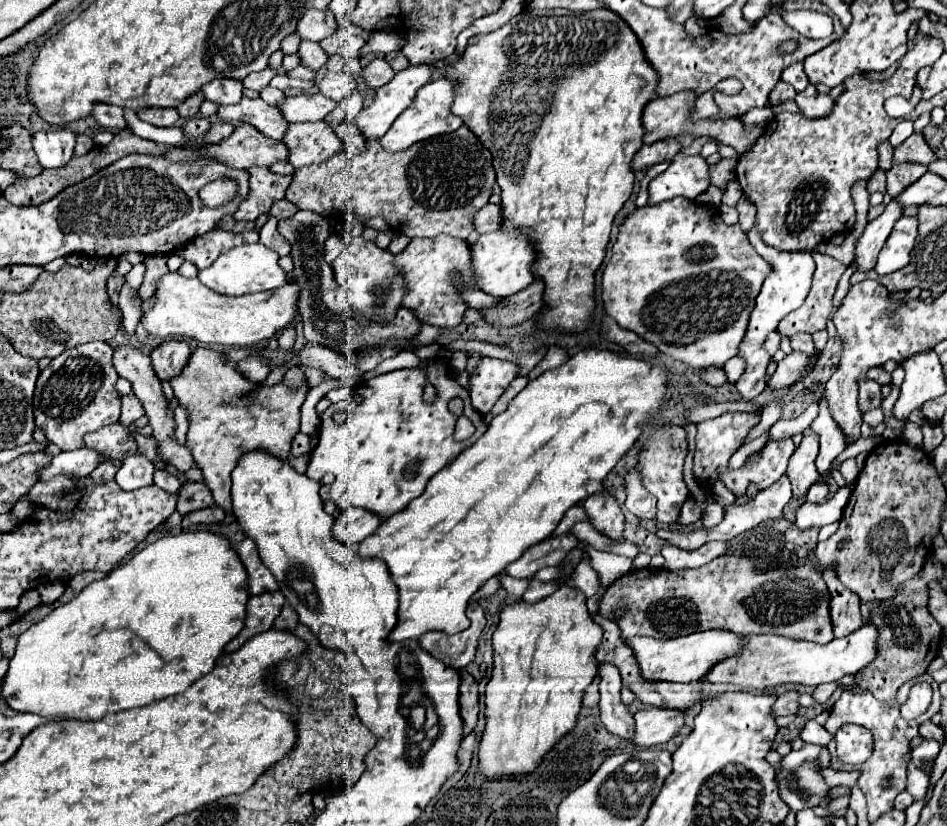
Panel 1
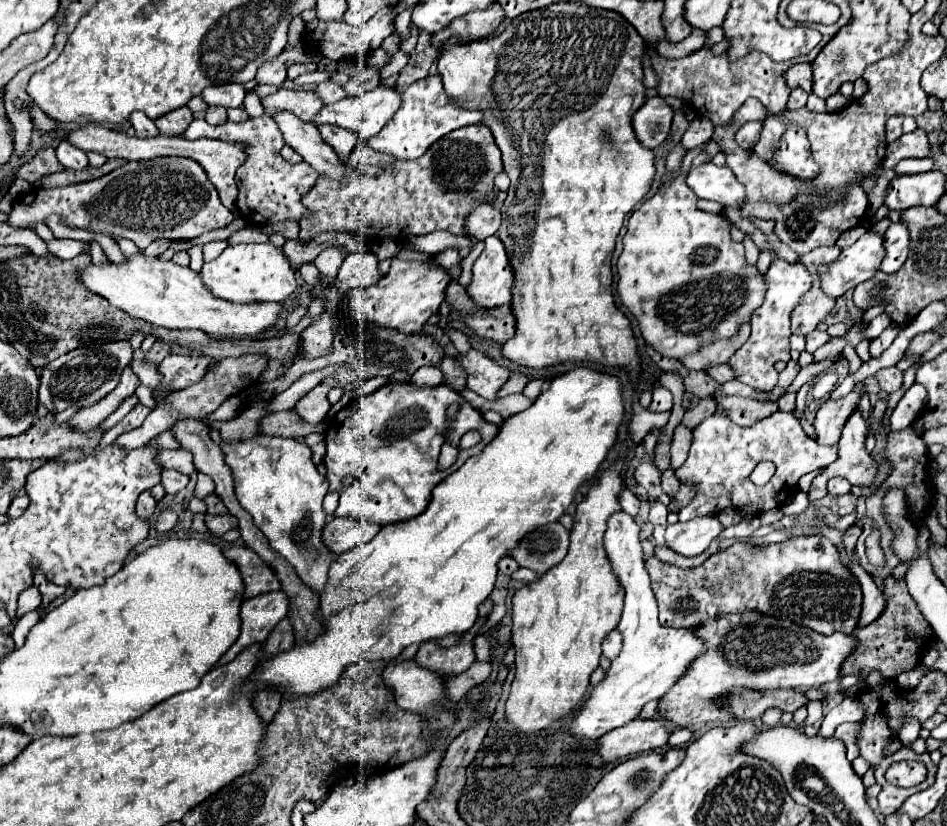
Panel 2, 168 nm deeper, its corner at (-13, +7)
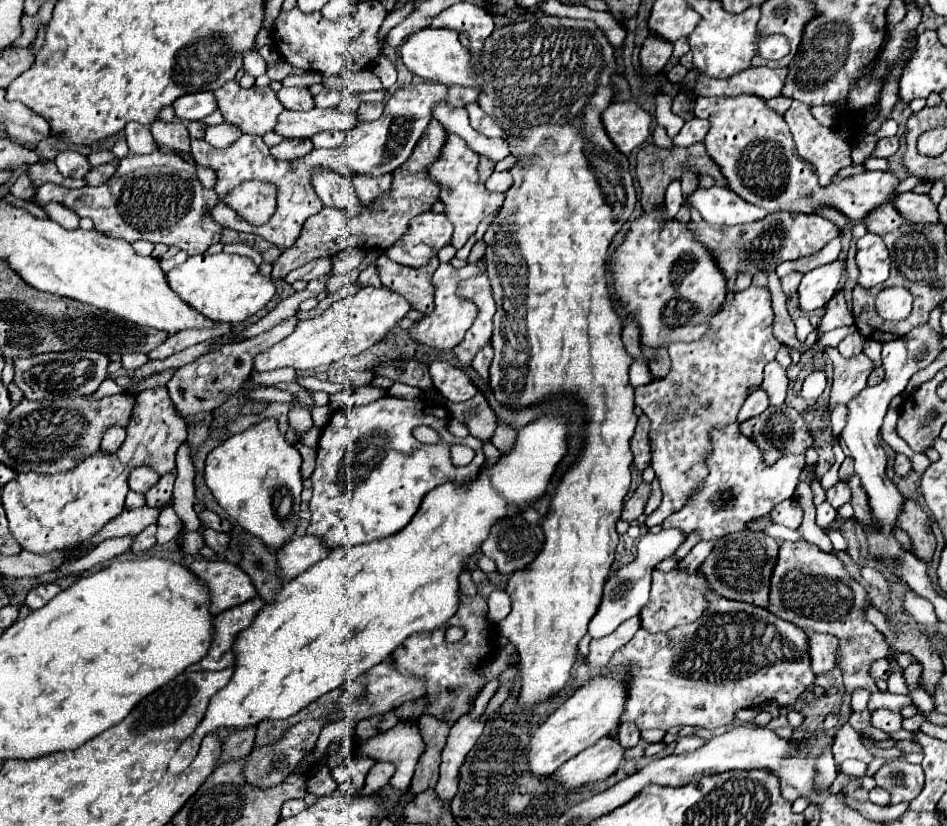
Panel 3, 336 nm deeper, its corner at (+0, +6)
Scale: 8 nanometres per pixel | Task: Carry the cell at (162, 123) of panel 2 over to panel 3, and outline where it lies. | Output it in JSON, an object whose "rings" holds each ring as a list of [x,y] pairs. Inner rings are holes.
{"rings":[[[154,121],[152,133],[154,133],[154,139],[160,147],[164,147],[172,153],[190,155],[190,137],[188,137],[188,129],[184,123]]]}

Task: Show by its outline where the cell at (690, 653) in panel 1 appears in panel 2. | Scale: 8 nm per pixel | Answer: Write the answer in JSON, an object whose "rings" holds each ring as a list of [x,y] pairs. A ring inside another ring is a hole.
{"rings":[[[619,510],[607,520],[605,532],[605,552],[611,562],[611,568],[625,590],[625,606],[619,622],[619,632],[623,634],[623,650],[617,660],[611,662],[611,668],[605,674],[605,680],[593,688],[591,696],[583,708],[575,714],[571,732],[579,738],[597,740],[605,732],[627,724],[633,720],[645,702],[659,700],[667,690],[675,686],[679,676],[707,652],[707,644],[695,630],[689,628],[665,628],[657,620],[657,600],[651,590],[651,580],[643,566],[643,552],[639,540],[639,526],[633,516]]]}

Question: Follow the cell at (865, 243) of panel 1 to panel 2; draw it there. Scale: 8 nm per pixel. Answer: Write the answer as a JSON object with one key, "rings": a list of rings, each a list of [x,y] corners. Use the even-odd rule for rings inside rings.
{"rings":[[[865,232],[853,246],[841,250],[839,260],[827,268],[819,268],[821,286],[829,296],[843,296],[857,284],[873,278],[885,256],[885,234]]]}

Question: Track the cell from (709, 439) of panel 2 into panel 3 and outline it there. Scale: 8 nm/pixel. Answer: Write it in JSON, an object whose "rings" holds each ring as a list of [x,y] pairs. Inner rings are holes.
{"rings":[[[734,423],[714,431],[712,455],[706,463],[710,469],[708,477],[678,513],[664,519],[662,529],[680,529],[684,537],[698,533],[700,541],[712,541],[744,529],[748,521],[768,515],[774,505],[794,497],[794,489],[800,483],[800,473],[804,469],[804,455],[784,455],[778,463],[766,465],[760,449],[748,441],[738,431],[738,423]]]}

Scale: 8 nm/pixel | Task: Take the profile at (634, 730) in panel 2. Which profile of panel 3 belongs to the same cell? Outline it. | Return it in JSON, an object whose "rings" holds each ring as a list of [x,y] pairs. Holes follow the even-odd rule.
{"rings":[[[602,737],[596,745],[584,749],[562,767],[558,767],[550,779],[574,791],[584,787],[586,783],[608,779],[610,775],[614,775],[622,759],[624,747],[618,743],[618,739]]]}

